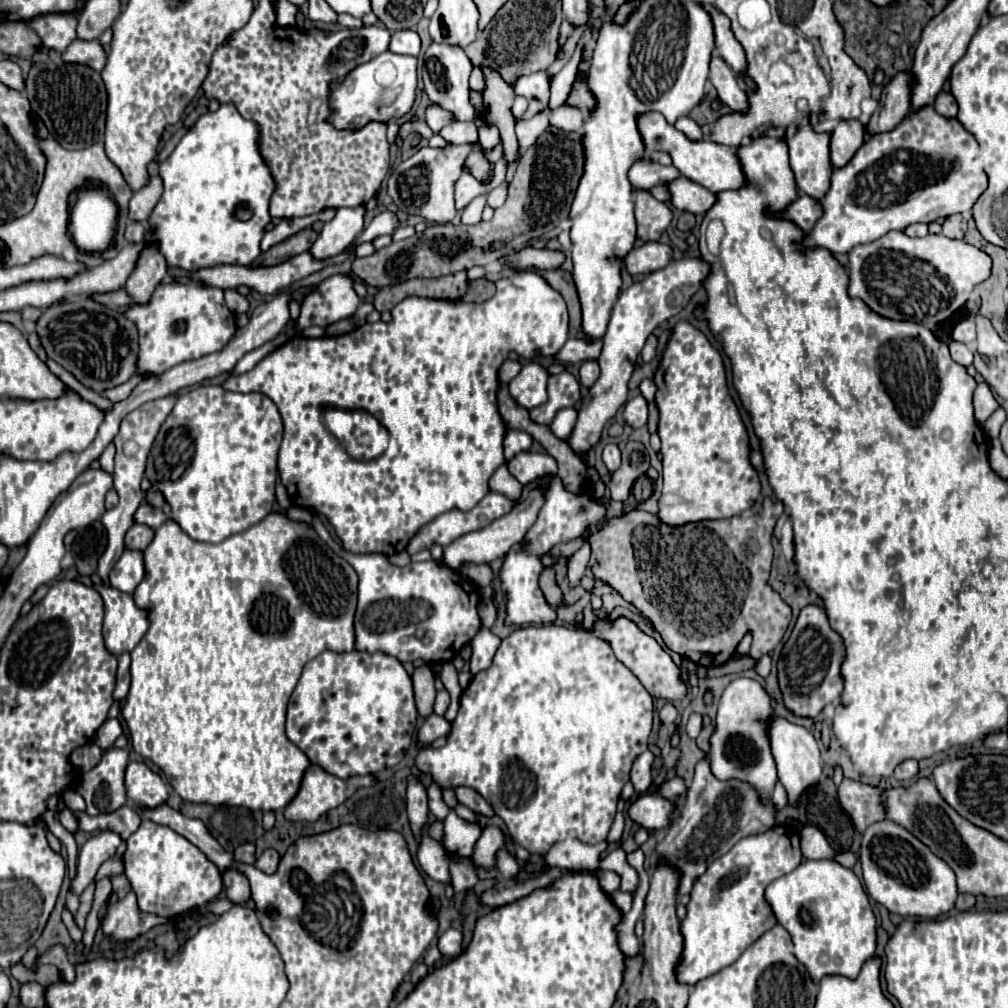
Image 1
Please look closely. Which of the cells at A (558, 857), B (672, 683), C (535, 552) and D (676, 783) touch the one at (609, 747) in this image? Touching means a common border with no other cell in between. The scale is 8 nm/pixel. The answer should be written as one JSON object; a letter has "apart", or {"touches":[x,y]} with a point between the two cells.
{"A":{"touches":[575,839]},"B":{"touches":[622,663]},"C":{"touches":[534,625]},"D":"apart"}

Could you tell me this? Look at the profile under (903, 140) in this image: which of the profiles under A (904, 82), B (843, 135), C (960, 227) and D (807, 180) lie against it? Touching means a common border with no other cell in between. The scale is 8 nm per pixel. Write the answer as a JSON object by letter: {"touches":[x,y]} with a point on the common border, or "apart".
{"A":{"touches":[893,128]},"B":{"touches":[851,158]},"C":{"touches":[957,213]},"D":{"touches":[829,186]}}

